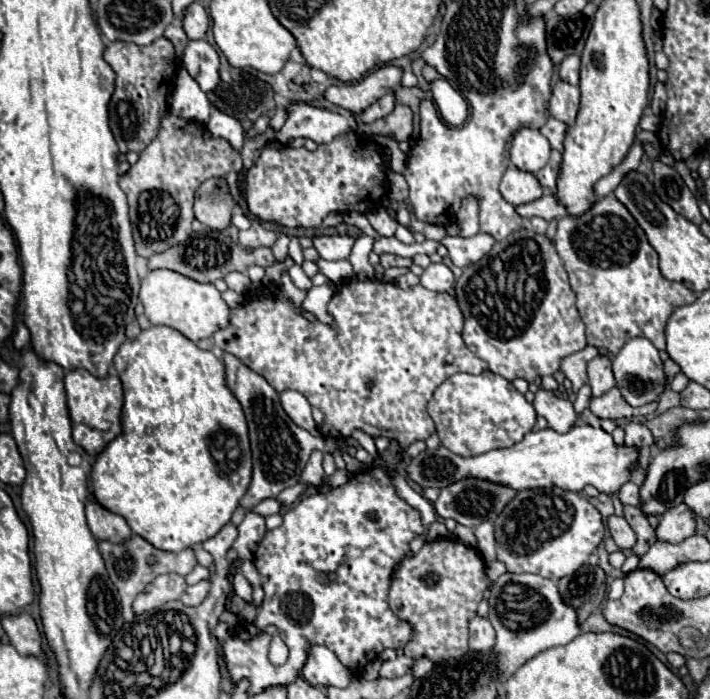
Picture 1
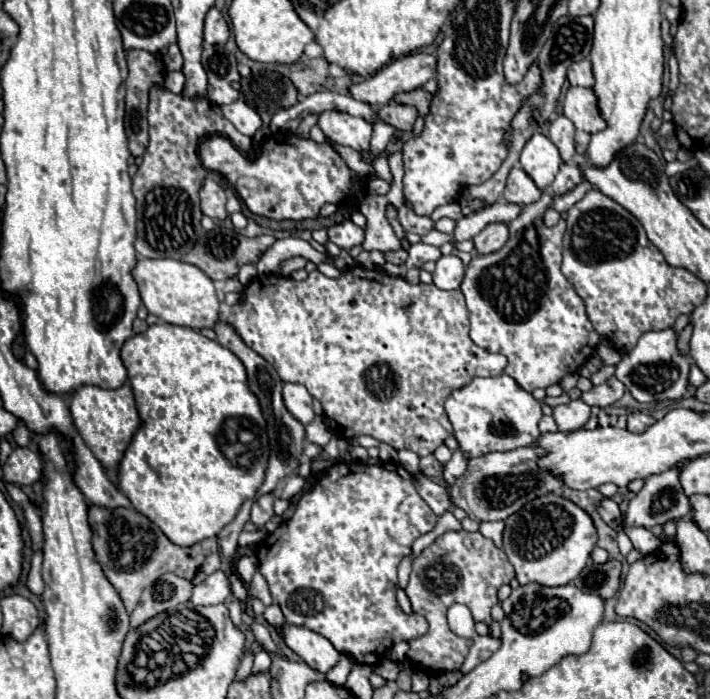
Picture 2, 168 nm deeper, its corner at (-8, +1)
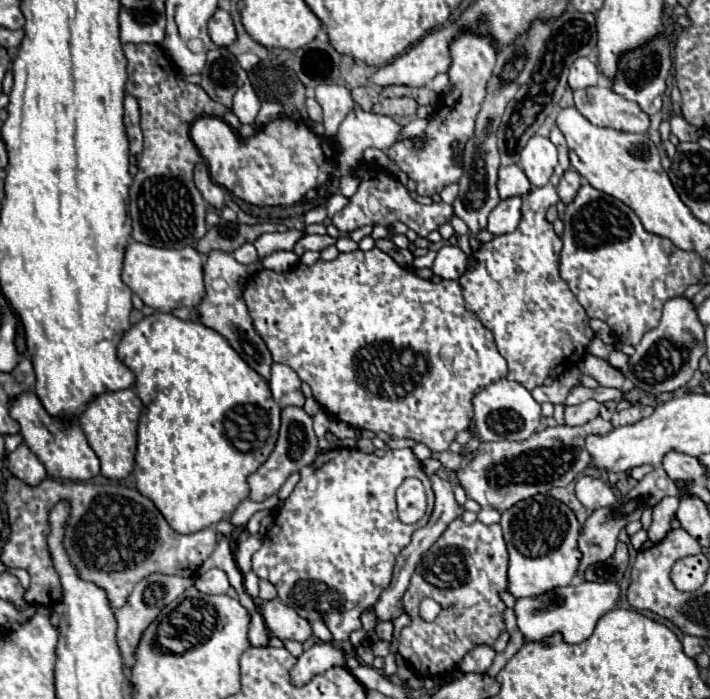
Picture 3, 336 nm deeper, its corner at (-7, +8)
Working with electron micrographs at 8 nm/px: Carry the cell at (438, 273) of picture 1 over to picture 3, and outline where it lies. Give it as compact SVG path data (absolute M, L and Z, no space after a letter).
M444 245L444 247L440 247L440 251L436 255L432 271L440 279L454 279L456 281L466 271L466 265L468 265L468 257L462 253L460 247Z

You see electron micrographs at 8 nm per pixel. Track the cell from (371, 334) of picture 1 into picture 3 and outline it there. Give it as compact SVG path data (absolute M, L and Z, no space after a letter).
M380 249L372 251L352 251L352 253L340 253L334 261L316 261L312 267L306 265L296 265L286 273L276 273L270 269L260 269L256 275L252 275L246 283L244 291L244 301L248 305L248 313L252 317L252 325L258 331L258 335L264 339L266 347L272 353L274 363L282 363L292 367L304 383L312 387L314 399L324 407L334 419L340 419L348 423L354 429L368 429L368 431L384 431L390 437L404 437L404 439L414 439L416 443L424 443L430 451L446 451L448 445L454 441L458 431L468 429L468 415L472 415L472 395L480 389L486 387L488 383L506 377L506 359L500 355L496 349L496 343L492 339L492 333L482 327L482 323L466 311L464 299L462 299L462 289L458 281L426 281L414 275L414 271L400 267L390 255L386 255Z

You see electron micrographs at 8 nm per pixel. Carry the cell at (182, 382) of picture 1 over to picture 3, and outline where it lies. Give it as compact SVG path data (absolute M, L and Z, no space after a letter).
M152 313L150 317L144 317L140 323L132 325L130 331L124 333L124 337L118 345L118 357L134 373L134 377L136 377L134 391L142 399L143 404L143 410L138 421L138 447L136 447L136 459L134 459L136 465L132 471L136 489L144 497L148 497L156 505L156 509L164 515L168 525L182 535L202 531L204 527L210 527L210 525L230 517L232 511L240 505L240 501L248 497L248 477L258 471L258 467L268 459L268 455L274 451L274 445L278 441L280 407L272 399L268 383L260 375L256 375L256 371L252 371L244 363L244 359L240 359L240 355L236 355L236 351L230 347L230 343L220 333L212 331L210 327L204 327L202 323L182 321L182 319L174 317L172 313Z

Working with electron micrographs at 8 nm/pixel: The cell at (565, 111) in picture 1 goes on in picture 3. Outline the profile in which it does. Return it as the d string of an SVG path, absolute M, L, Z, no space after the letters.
M594 85L574 91L574 107L594 125L612 127L618 131L646 133L650 117L640 107L620 95L608 85Z

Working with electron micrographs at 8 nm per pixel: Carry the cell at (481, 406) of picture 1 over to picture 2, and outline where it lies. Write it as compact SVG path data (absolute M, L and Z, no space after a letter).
M507 374L497 378L475 378L469 386L455 390L447 398L445 410L453 424L455 438L467 458L533 446L541 436L537 428L543 416L541 404Z

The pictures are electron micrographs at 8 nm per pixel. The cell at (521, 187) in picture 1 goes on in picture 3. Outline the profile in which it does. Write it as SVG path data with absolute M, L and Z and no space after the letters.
M518 165L500 167L498 171L498 193L502 199L522 197L530 191L530 181Z

